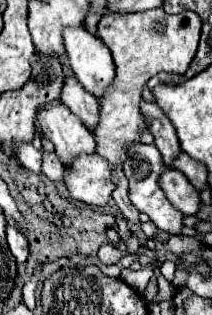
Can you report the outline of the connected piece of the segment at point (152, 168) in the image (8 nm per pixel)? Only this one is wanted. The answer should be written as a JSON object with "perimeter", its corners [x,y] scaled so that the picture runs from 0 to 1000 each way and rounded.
{"perimeter":[[[675,454],[590,460],[590,473],[599,473],[599,492],[608,498],[580,517],[580,549],[608,568],[608,632],[618,632],[618,644],[665,676],[693,676],[703,695],[759,733],[788,733],[807,746],[844,746],[854,727],[863,727],[863,676],[807,651],[807,638],[778,625],[769,600],[741,581],[741,556],[759,556],[788,537],[778,517],[769,517],[769,498],[750,486],[750,473],[731,473],[731,460],[675,460]]]}

